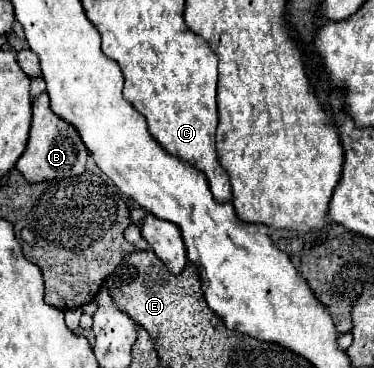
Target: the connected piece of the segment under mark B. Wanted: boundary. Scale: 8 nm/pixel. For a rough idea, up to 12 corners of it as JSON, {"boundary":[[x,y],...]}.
{"boundary":[[32,100],[32,126],[16,168],[28,182],[84,172],[78,130]]}

